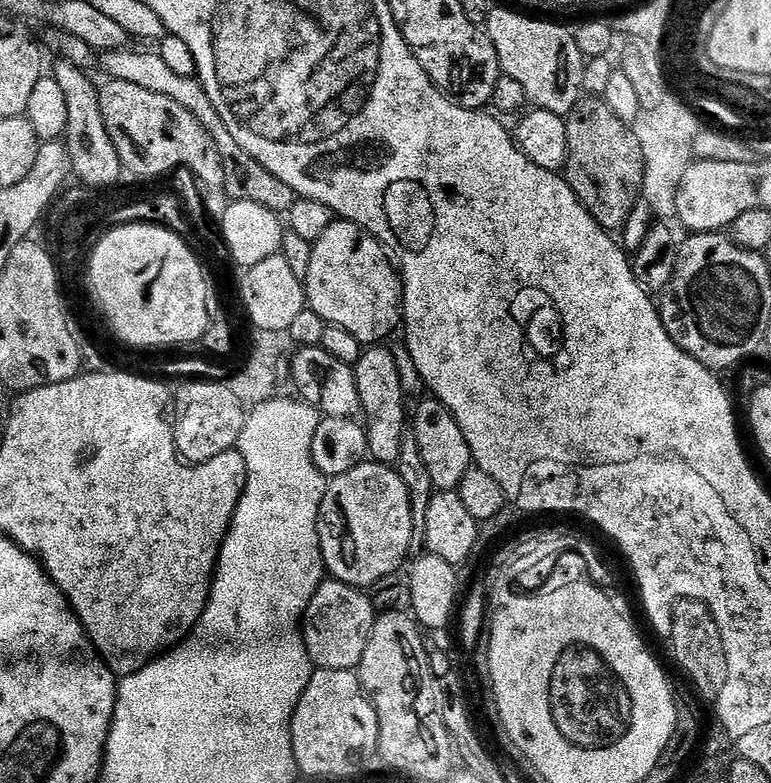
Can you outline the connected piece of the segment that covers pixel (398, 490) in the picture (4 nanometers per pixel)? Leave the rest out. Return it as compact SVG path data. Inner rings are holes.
M361 462L346 470L341 476L334 476L328 480L324 501L320 507L318 534L320 549L324 555L324 566L331 579L340 580L352 588L371 589L371 584L386 579L391 572L399 570L404 559L409 559L412 531L414 525L411 520L411 494L395 467L375 462Z

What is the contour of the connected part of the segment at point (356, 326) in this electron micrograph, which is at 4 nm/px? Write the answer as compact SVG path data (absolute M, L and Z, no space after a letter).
M333 219L332 225L311 245L308 273L303 273L307 307L325 325L337 324L354 334L361 346L384 342L402 324L404 281L387 248L348 220Z

